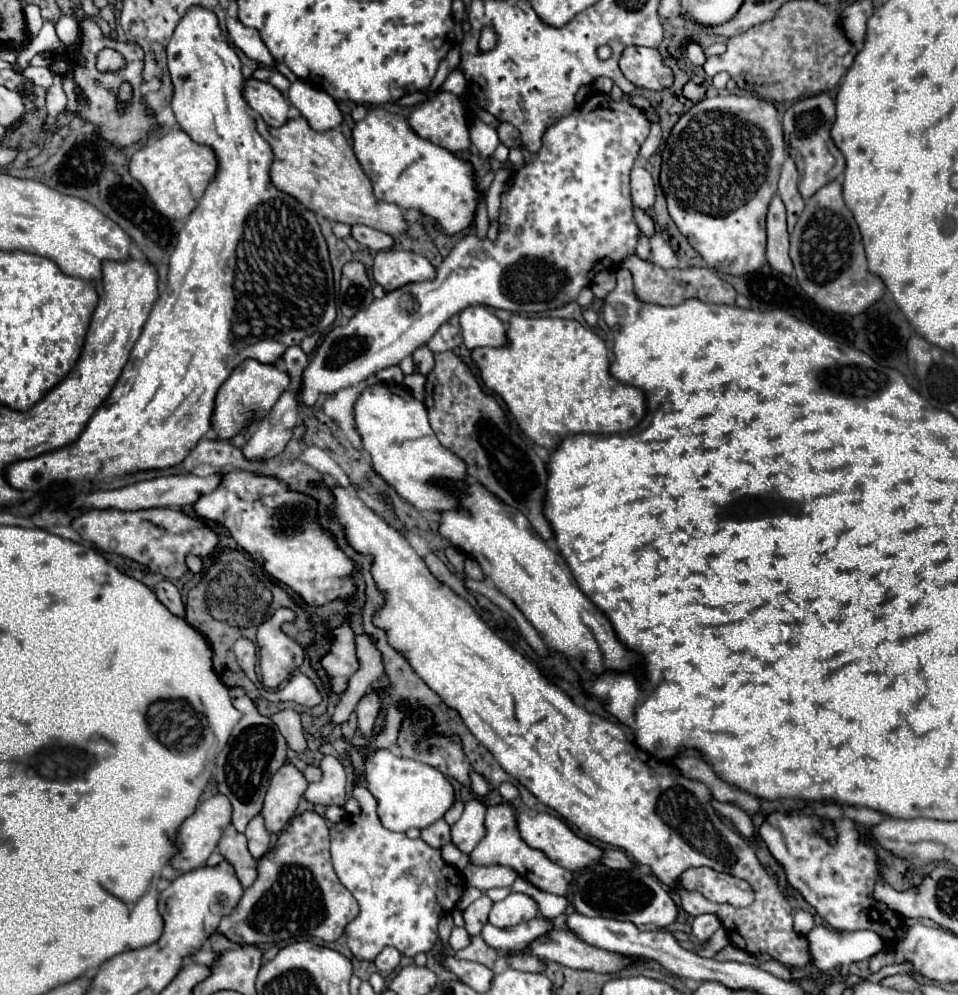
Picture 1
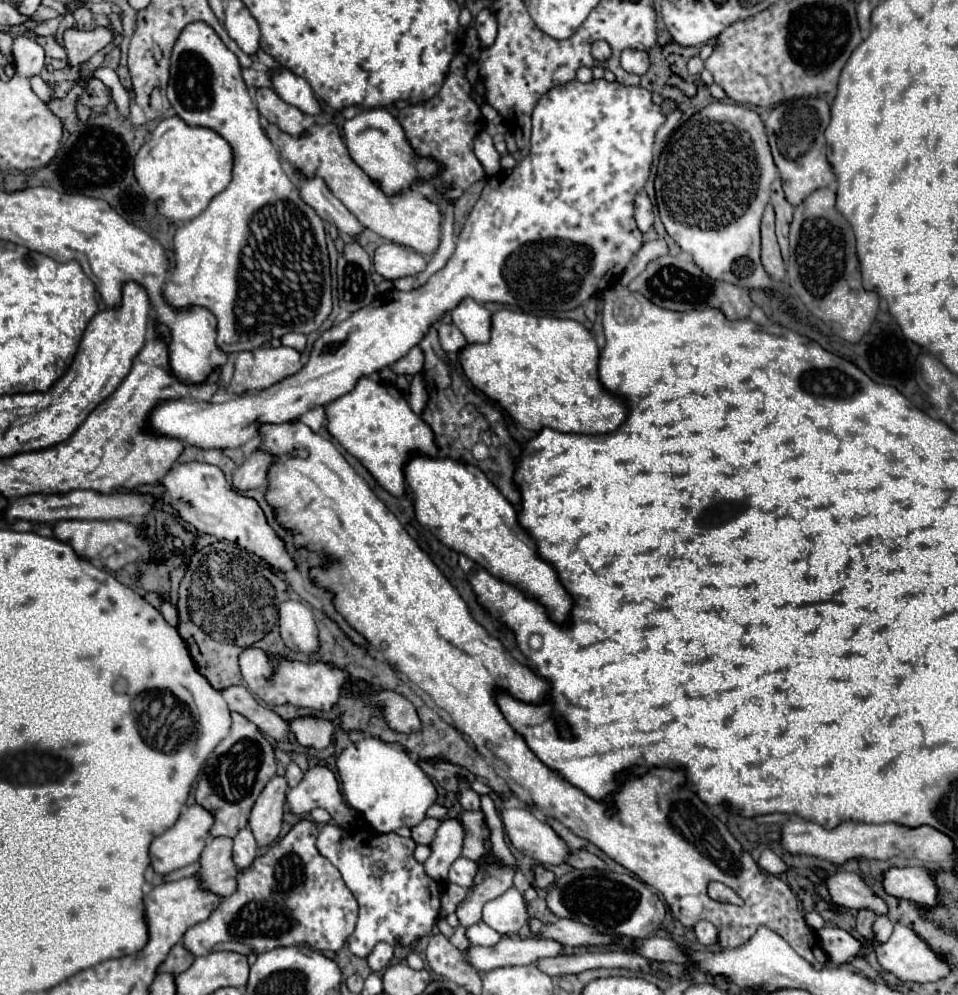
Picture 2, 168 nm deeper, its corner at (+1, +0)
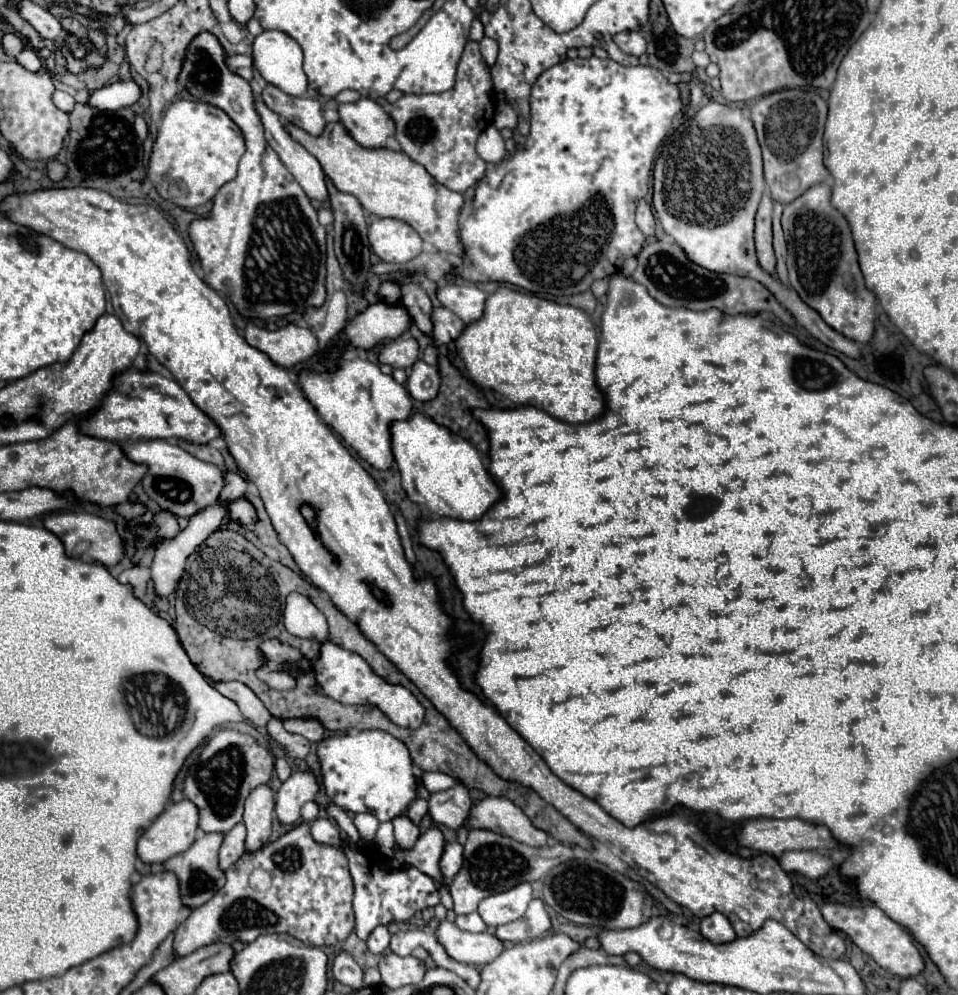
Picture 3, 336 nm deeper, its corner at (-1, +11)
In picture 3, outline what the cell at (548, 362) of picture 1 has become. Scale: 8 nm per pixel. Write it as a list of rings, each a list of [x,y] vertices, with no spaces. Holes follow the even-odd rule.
[[[499,287],[487,297],[483,317],[463,329],[455,341],[455,347],[465,361],[473,383],[503,393],[515,405],[533,405],[567,423],[593,421],[605,409],[605,399],[595,385],[597,331],[587,313],[577,307],[559,305],[509,287]]]

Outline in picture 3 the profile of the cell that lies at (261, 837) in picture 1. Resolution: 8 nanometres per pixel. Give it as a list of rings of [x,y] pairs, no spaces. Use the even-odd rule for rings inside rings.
[[[239,823],[229,833],[225,833],[219,851],[219,869],[227,871],[243,853],[245,853],[245,825]]]

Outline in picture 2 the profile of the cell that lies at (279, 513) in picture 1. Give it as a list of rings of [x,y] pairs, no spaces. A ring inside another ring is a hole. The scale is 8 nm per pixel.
[[[203,462],[175,464],[161,482],[165,486],[167,502],[179,512],[179,516],[185,522],[195,526],[201,534],[211,534],[219,540],[235,542],[239,548],[251,550],[253,554],[257,554],[259,558],[263,558],[267,564],[271,564],[281,572],[289,572],[297,568],[295,560],[285,550],[285,542],[269,526],[265,512],[261,510],[257,500],[237,494],[227,484],[223,470],[219,470],[217,466]]]

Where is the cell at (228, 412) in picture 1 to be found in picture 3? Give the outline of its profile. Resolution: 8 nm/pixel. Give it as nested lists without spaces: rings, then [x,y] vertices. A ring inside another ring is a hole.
[[[247,323],[245,339],[249,345],[267,353],[277,365],[291,367],[313,357],[317,351],[317,337],[309,327],[289,323],[277,331],[267,331],[255,323]]]

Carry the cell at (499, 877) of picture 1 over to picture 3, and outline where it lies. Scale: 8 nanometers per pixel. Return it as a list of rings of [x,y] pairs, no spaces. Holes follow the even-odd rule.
[[[445,843],[443,855],[441,855],[441,875],[443,881],[457,875],[457,869],[461,869],[461,845],[459,843]]]

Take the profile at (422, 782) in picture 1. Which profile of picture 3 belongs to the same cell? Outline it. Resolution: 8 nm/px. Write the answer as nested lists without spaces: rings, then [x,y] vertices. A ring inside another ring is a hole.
[[[353,731],[353,733],[343,733],[343,735],[333,735],[317,745],[317,759],[321,763],[321,783],[325,787],[327,797],[341,807],[347,813],[371,813],[375,815],[381,823],[391,821],[399,815],[405,813],[409,803],[415,799],[417,789],[415,789],[415,777],[411,773],[411,757],[409,749],[405,749],[405,743],[395,739],[393,735],[385,731]]]

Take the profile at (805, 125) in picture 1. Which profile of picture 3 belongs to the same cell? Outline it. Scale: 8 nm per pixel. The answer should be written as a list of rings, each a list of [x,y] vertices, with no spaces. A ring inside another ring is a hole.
[[[783,89],[771,93],[751,105],[749,115],[761,145],[763,175],[773,201],[787,205],[805,193],[805,189],[831,179],[823,165],[823,127],[827,103],[815,91]]]

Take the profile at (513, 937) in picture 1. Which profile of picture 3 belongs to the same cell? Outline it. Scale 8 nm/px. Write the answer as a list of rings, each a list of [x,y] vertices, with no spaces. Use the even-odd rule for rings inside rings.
[[[469,913],[469,915],[457,915],[455,917],[455,925],[463,931],[471,931],[471,933],[481,933],[487,929],[487,925],[481,921],[479,913]]]

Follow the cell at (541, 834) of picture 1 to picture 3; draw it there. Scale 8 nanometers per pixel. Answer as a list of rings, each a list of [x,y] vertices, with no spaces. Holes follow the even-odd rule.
[[[485,797],[477,801],[467,815],[465,827],[487,829],[533,847],[547,845],[549,837],[547,833],[541,833],[541,829],[533,829],[529,817],[505,797]]]

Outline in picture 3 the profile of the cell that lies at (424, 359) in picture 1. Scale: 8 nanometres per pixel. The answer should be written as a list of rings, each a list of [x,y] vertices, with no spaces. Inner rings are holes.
[[[395,339],[383,345],[379,353],[379,363],[407,369],[417,361],[419,345],[415,339]]]

